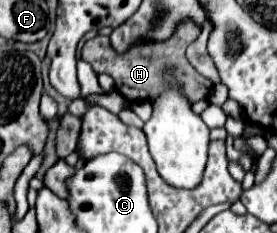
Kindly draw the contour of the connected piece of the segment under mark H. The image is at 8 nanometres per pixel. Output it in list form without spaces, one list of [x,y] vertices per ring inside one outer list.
[[[188,18],[186,22],[180,22],[180,24],[176,26],[174,34],[172,34],[168,40],[164,40],[164,42],[136,40],[136,42],[130,46],[130,50],[118,54],[116,50],[112,50],[108,36],[96,36],[96,38],[88,40],[88,42],[82,46],[80,56],[82,56],[82,60],[86,60],[86,62],[92,64],[92,70],[94,70],[96,74],[102,74],[102,72],[106,74],[106,72],[108,72],[108,74],[114,78],[114,82],[116,82],[116,90],[118,90],[122,96],[126,96],[130,102],[156,98],[156,96],[160,94],[160,90],[162,90],[162,78],[160,78],[160,74],[162,74],[162,70],[166,70],[166,68],[176,68],[176,80],[184,86],[186,96],[190,98],[190,102],[198,102],[198,100],[204,100],[204,98],[210,94],[210,88],[214,86],[214,82],[212,82],[210,78],[206,78],[206,76],[198,74],[198,72],[190,66],[190,62],[186,60],[186,56],[184,56],[186,48],[198,38],[198,34],[200,34],[200,28]]]

